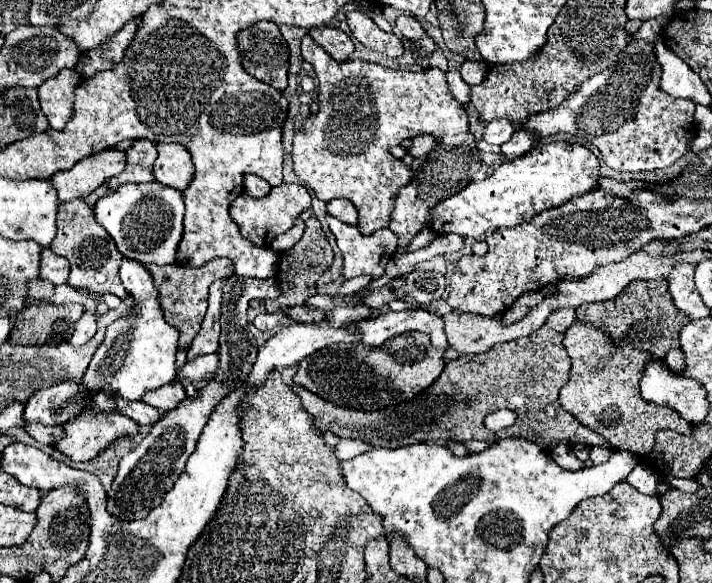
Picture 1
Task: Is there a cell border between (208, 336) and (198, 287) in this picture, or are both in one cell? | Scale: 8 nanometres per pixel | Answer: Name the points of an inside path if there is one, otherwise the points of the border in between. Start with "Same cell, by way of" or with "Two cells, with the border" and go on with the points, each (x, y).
Two cells, with the border (187, 349), (200, 331), (202, 320), (204, 320), (206, 315), (210, 286), (216, 280), (224, 279)

